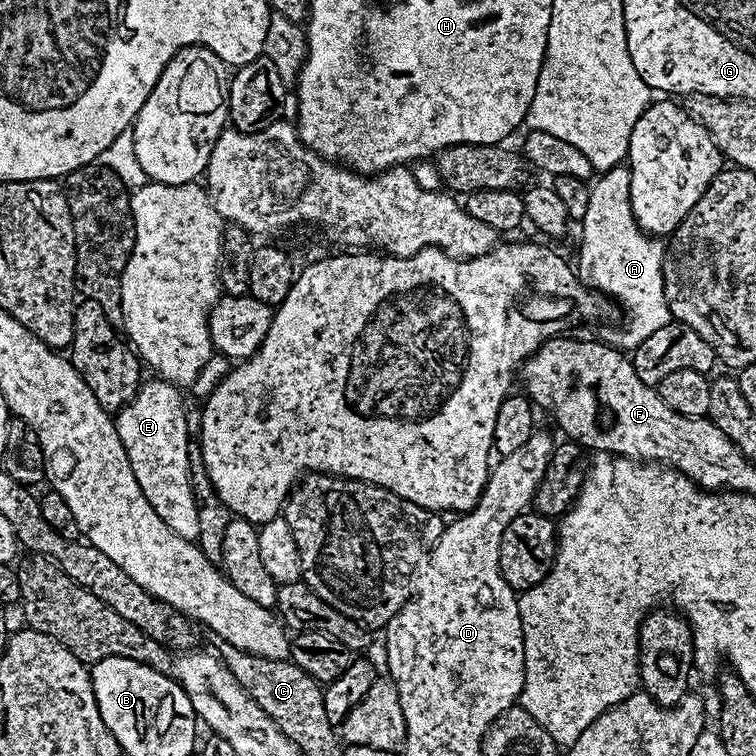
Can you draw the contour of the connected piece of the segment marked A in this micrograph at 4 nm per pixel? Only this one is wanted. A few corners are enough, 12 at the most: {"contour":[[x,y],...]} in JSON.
{"contour":[[627,167],[601,171],[578,275],[613,296],[634,350],[672,320],[659,239],[636,225]]}

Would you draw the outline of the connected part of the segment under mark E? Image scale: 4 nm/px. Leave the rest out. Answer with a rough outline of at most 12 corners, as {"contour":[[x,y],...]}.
{"contour":[[145,379],[115,413],[154,514],[198,538],[181,389]]}

